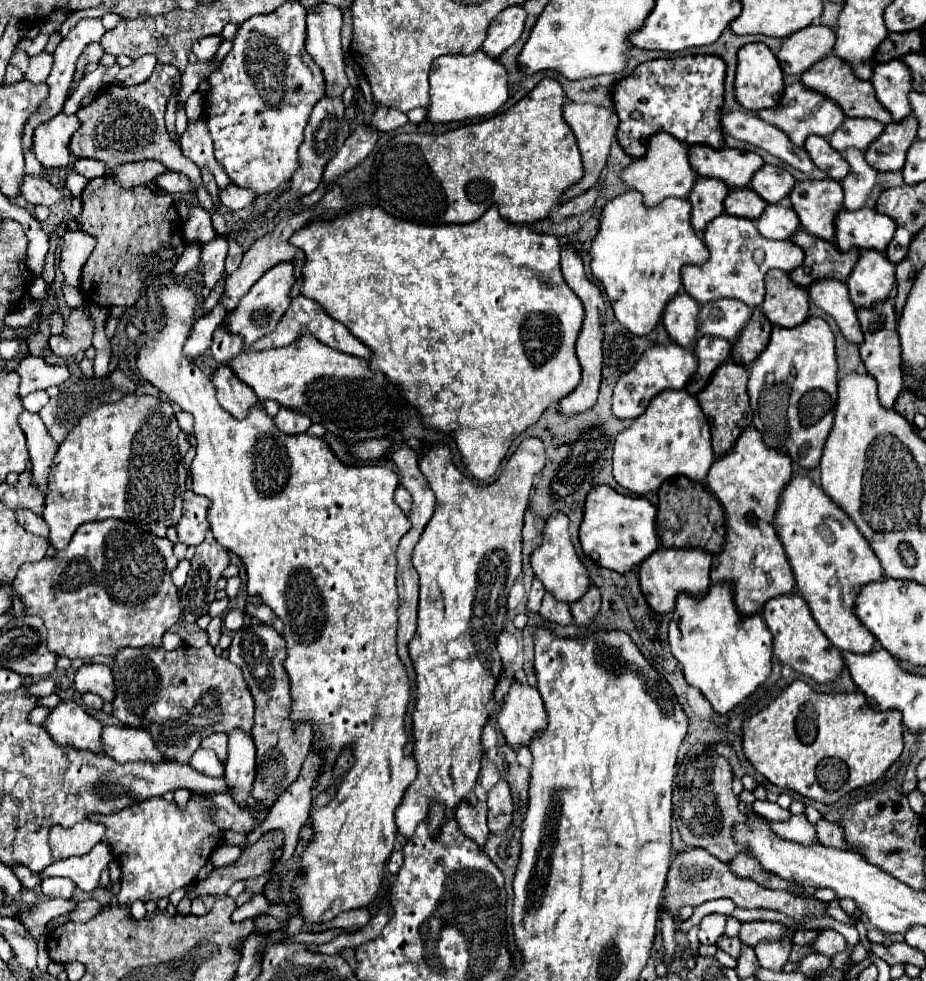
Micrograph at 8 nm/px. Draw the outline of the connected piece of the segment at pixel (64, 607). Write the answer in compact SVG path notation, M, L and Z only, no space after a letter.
M103 520L89 522L77 528L69 546L57 552L53 558L43 558L39 562L23 564L13 580L13 588L19 592L27 614L37 614L43 618L49 632L49 650L65 658L111 656L121 648L161 648L163 634L181 616L179 590L171 580L173 568L179 560L173 554L173 542L167 538L157 538L141 528L123 520Z

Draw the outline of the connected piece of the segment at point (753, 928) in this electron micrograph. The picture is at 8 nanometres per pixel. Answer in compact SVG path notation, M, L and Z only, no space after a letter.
M745 922L745 924L741 924L739 938L743 944L755 948L755 944L763 938L781 938L783 934L791 936L791 932L793 930L785 928L779 922Z

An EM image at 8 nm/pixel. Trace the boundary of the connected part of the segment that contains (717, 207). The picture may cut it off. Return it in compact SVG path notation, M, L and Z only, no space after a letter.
M697 178L697 184L689 192L691 202L691 226L695 232L703 232L705 226L723 214L723 202L729 188L715 178Z

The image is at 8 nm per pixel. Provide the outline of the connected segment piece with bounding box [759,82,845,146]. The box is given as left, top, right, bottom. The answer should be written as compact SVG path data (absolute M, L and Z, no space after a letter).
M799 82L799 84L785 86L785 92L783 92L783 98L779 100L779 104L759 112L759 118L769 122L769 124L773 124L773 126L777 126L779 130L783 130L791 138L791 142L795 146L803 146L805 138L811 136L811 134L817 134L817 136L823 136L823 138L831 136L833 130L837 130L841 126L841 120L845 118L845 114L843 114L843 110L833 100L825 98L819 92L807 90Z

